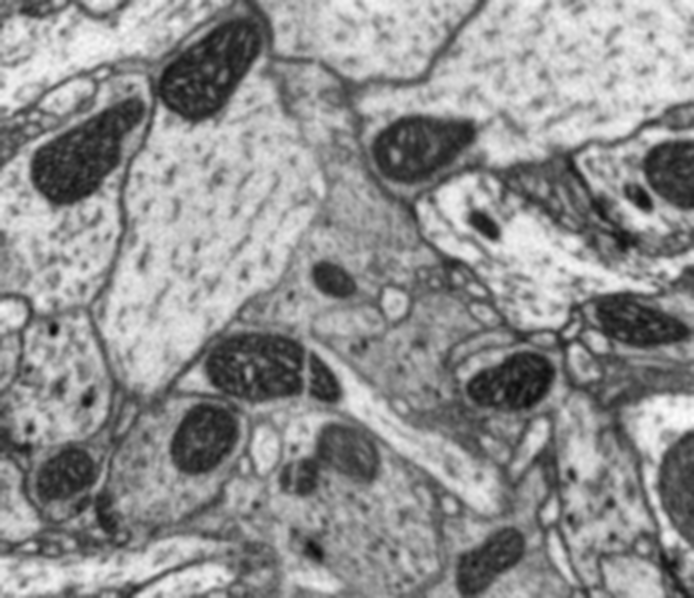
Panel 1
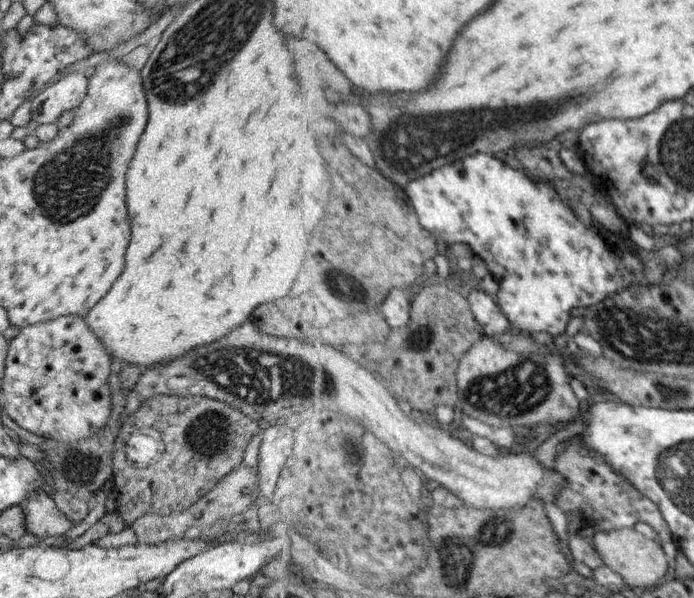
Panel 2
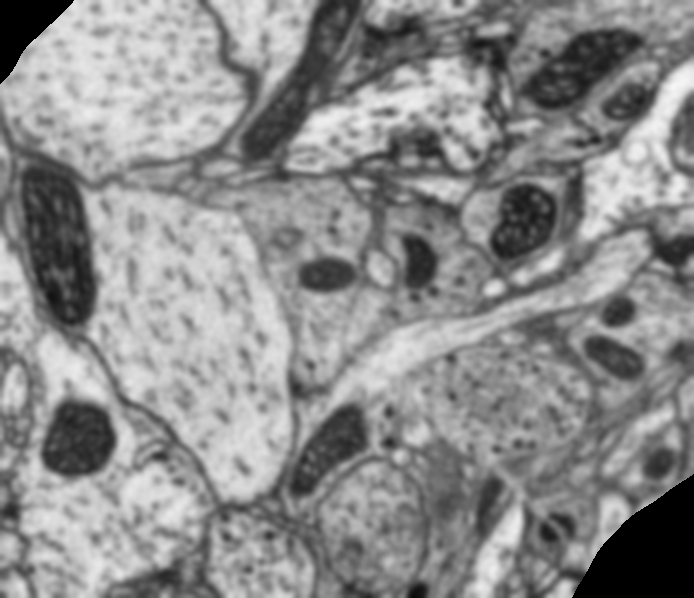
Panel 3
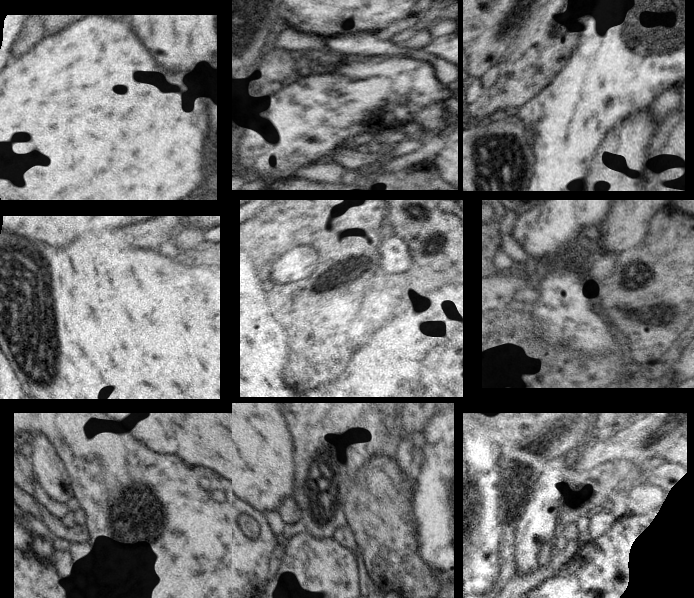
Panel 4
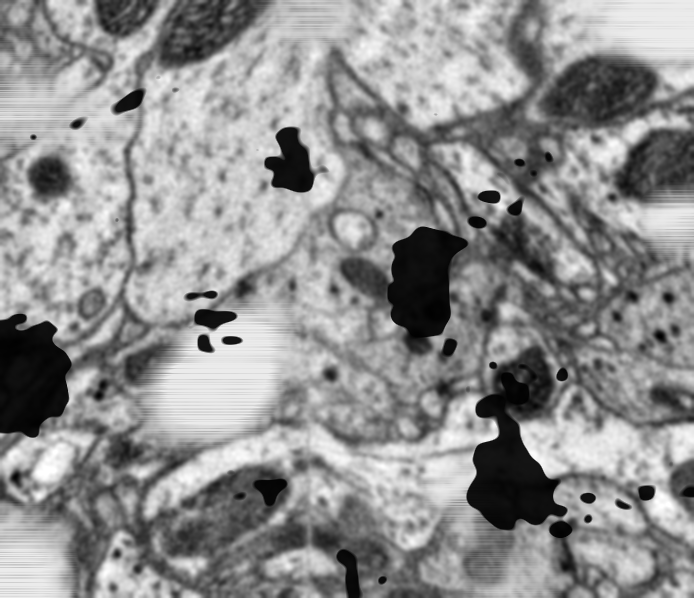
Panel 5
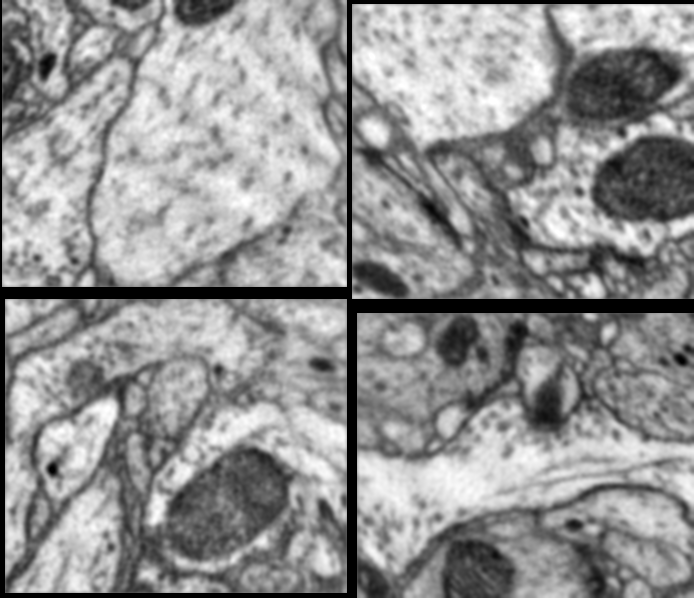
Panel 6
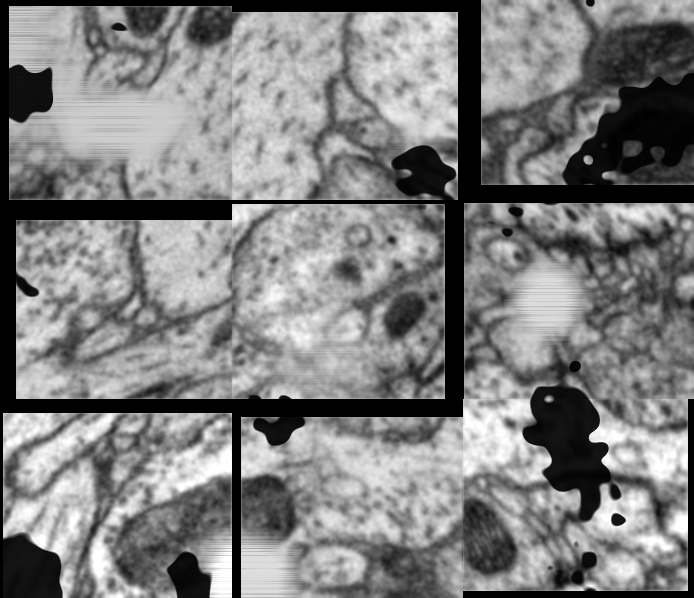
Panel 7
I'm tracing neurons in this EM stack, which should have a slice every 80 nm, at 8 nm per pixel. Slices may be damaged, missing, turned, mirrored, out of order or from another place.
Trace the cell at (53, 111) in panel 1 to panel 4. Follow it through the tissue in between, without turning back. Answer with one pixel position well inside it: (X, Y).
(49, 470)

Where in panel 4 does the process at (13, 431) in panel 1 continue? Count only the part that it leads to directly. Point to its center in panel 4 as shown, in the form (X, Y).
(322, 579)

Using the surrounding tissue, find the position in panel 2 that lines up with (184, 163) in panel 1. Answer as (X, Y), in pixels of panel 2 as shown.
(179, 173)

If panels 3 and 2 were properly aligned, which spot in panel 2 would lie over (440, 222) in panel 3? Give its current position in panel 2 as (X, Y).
(463, 328)

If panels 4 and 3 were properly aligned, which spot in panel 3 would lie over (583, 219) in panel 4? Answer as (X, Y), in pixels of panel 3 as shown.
(575, 269)

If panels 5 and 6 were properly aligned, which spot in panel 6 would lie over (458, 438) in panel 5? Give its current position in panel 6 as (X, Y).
(465, 461)

